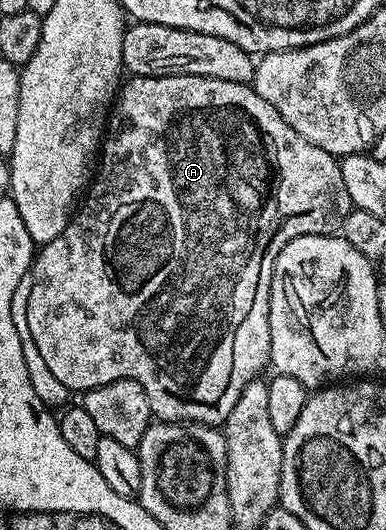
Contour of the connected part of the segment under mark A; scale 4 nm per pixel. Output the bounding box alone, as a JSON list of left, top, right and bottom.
[23,74,351,427]

